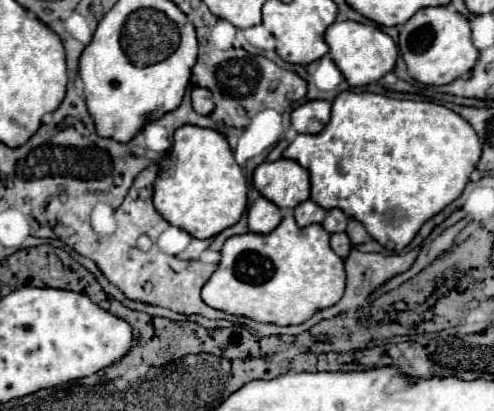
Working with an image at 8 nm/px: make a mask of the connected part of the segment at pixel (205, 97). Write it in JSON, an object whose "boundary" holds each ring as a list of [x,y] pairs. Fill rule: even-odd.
{"boundary":[[[195,86],[193,92],[191,92],[191,100],[193,100],[193,110],[195,110],[197,114],[207,116],[207,114],[211,114],[213,108],[215,108],[215,106],[213,106],[213,100],[211,100],[211,92],[207,92],[207,88]]]}

